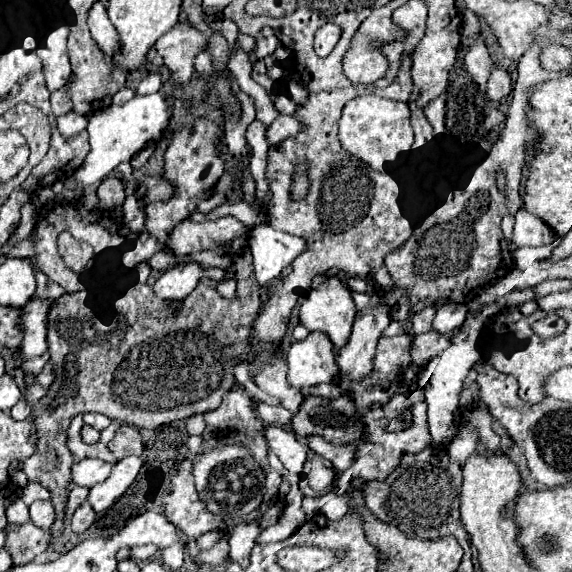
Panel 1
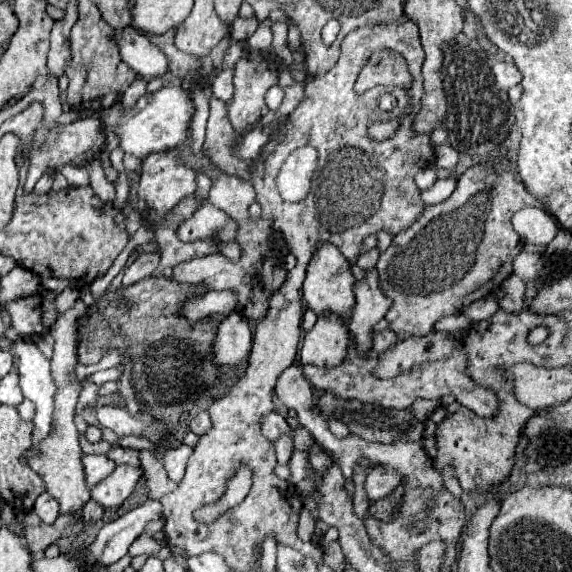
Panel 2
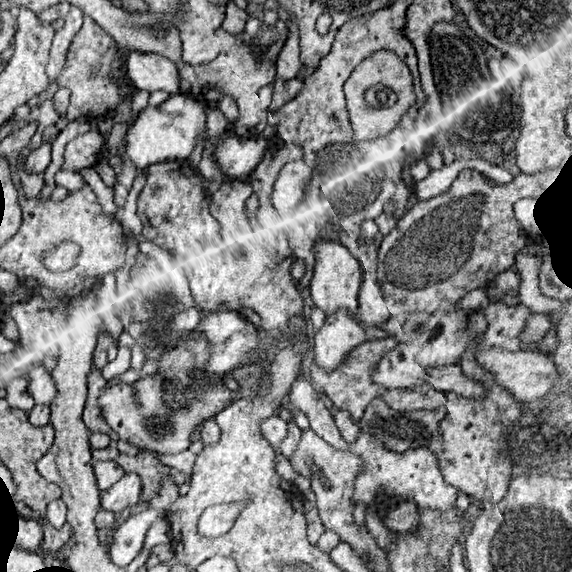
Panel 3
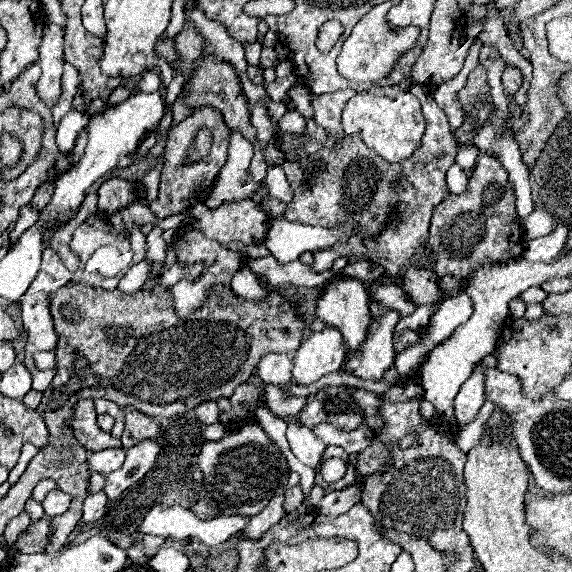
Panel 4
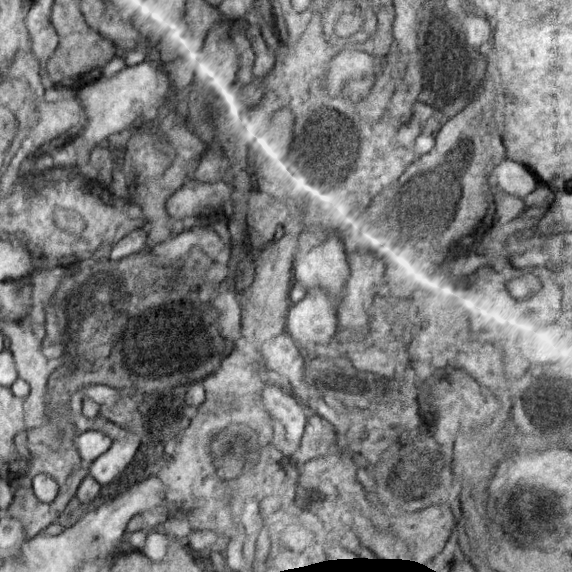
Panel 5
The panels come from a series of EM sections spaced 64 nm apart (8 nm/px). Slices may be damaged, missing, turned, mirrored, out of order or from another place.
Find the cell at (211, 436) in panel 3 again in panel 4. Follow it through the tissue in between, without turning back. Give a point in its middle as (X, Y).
(207, 413)

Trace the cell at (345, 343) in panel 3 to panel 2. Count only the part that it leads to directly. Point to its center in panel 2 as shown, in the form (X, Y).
(325, 346)

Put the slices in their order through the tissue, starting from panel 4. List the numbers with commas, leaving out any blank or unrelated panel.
4, 1, 5, 2, 3

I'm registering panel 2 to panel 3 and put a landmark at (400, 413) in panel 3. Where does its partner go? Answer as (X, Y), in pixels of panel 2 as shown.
(391, 407)

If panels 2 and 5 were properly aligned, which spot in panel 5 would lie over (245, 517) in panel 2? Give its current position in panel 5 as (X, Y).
(243, 488)

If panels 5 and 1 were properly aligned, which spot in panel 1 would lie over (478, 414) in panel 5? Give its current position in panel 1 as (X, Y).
(489, 446)

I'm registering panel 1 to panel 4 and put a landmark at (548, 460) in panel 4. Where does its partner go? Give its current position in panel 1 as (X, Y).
(547, 458)

